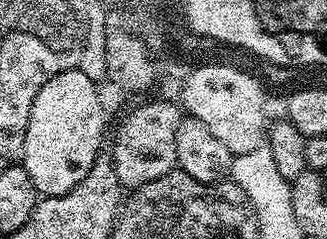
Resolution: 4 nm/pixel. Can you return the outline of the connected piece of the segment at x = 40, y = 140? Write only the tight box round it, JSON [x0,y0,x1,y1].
[21,69,106,196]

